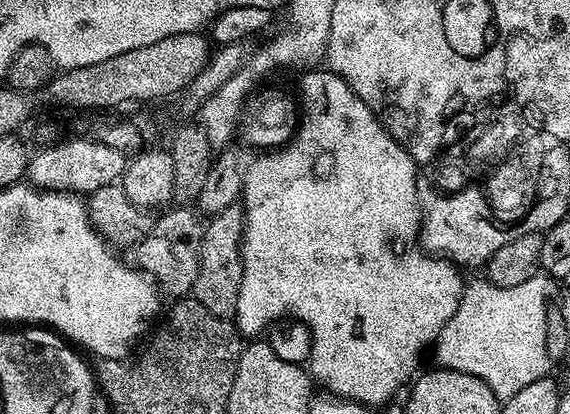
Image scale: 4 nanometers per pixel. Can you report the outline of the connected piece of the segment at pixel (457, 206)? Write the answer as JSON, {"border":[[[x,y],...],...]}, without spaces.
{"border":[[[438,191],[424,192],[421,197],[423,219],[421,222],[421,244],[426,252],[442,255],[455,262],[456,266],[486,266],[488,259],[497,251],[497,247],[505,247],[512,235],[506,231],[491,229],[483,222],[485,210],[478,202],[478,194],[463,193],[463,197],[451,197],[451,201],[441,199]]]}

